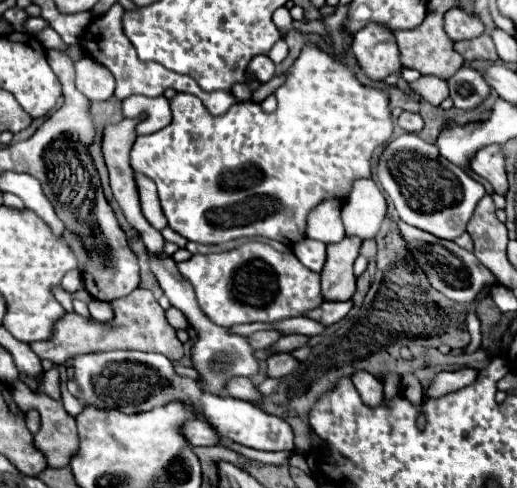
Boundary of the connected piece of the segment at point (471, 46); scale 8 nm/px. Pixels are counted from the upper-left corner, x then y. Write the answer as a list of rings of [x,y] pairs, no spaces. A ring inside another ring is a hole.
[[[481,34],[477,38],[471,40],[463,40],[455,44],[455,50],[465,58],[465,60],[487,60],[487,62],[495,62],[499,56],[495,52],[493,40],[489,38],[489,34]]]

